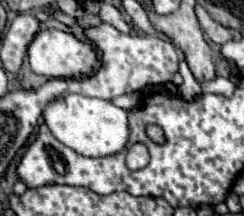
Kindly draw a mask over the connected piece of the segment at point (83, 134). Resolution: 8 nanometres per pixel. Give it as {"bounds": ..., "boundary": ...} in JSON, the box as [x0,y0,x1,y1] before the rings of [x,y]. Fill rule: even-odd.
{"bounds":[43,95,129,157],"boundary":[[[67,95],[59,97],[47,103],[43,109],[45,125],[51,129],[51,133],[67,147],[75,149],[77,153],[85,157],[105,157],[119,153],[129,137],[127,127],[127,111],[115,107],[111,101],[93,99],[85,95]]]}

